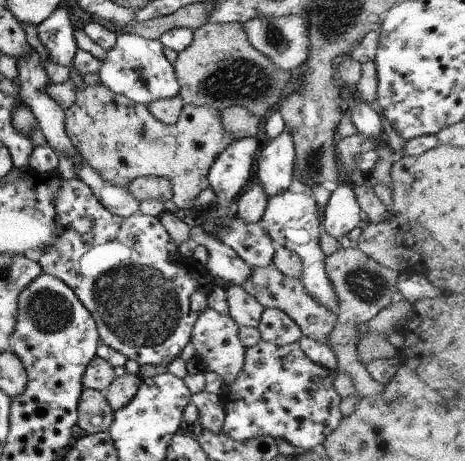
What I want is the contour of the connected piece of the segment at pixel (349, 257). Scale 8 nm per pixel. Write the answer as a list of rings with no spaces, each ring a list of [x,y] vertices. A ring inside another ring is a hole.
[[[340,248],[334,254],[325,259],[325,270],[328,279],[332,282],[336,298],[340,302],[336,310],[337,322],[330,334],[328,334],[328,345],[331,347],[336,358],[336,373],[348,375],[356,388],[356,397],[372,398],[378,396],[385,384],[378,384],[370,377],[365,365],[360,362],[358,354],[358,328],[366,325],[375,318],[384,308],[393,304],[399,295],[398,276],[400,271],[378,264],[376,260],[368,258],[360,248]]]

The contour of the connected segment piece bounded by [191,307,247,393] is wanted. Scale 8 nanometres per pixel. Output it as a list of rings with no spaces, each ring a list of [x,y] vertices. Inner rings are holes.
[[[209,307],[198,316],[192,330],[191,344],[195,348],[196,356],[203,361],[205,372],[215,372],[224,382],[224,393],[230,388],[231,382],[236,382],[246,360],[247,349],[238,337],[238,330],[238,324],[229,314],[220,314]]]

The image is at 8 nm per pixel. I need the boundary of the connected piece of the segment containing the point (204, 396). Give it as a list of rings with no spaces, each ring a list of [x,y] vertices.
[[[205,390],[192,393],[191,402],[196,405],[200,411],[200,425],[202,430],[210,432],[222,432],[224,419],[226,416],[223,405],[223,398],[220,395],[208,394]]]

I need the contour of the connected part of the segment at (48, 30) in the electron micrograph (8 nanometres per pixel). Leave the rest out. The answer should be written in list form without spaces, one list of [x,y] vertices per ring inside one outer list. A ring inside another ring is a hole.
[[[58,8],[36,27],[48,56],[66,68],[72,67],[72,59],[78,50],[70,15],[66,8]]]

